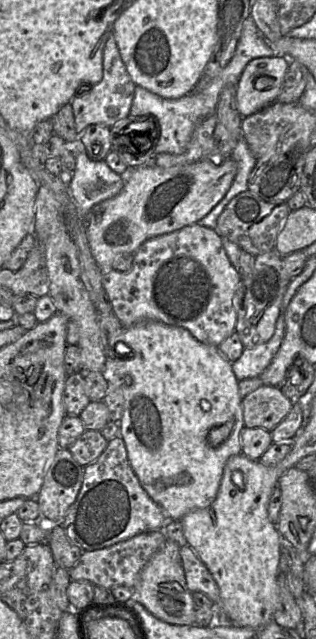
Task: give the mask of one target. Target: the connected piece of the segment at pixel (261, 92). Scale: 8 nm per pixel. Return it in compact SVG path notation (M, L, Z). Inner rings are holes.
M259 57L246 65L236 86L236 107L242 117L277 101L288 67L283 57Z

